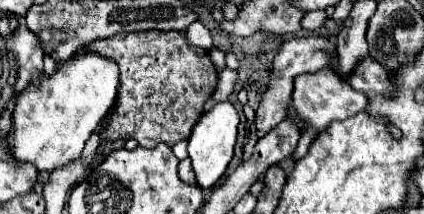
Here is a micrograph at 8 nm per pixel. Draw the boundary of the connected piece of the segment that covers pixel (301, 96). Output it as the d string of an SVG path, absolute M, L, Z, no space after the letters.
M329 67L317 71L317 73L299 75L295 79L293 103L295 103L295 109L299 111L299 115L303 117L303 121L307 123L307 131L299 139L299 145L297 145L295 153L293 153L293 161L299 161L301 157L307 155L309 145L311 145L317 131L327 129L333 121L345 121L345 119L357 115L359 111L369 109L369 97L361 95L359 91L353 91L353 87L349 87L347 83L341 83L341 79L337 79L335 71L329 69Z

